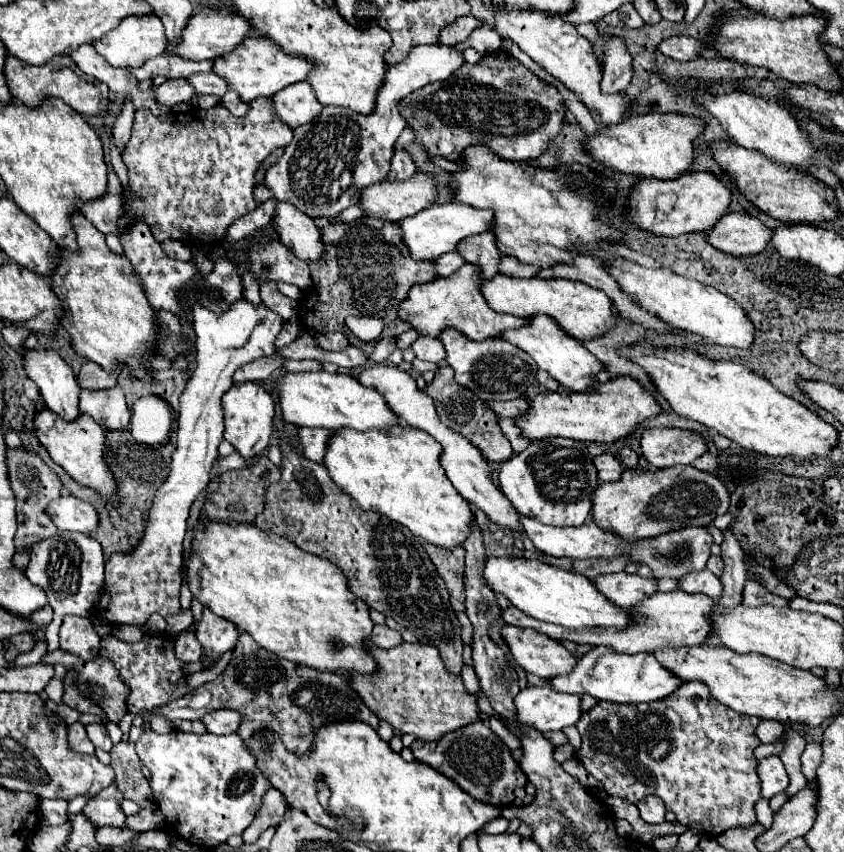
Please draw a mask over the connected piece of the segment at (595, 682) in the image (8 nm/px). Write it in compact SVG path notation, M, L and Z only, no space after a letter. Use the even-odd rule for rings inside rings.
M594 647L592 651L588 651L586 655L582 655L578 659L578 665L572 669L572 673L568 675L558 675L556 679L552 679L552 687L556 687L558 691L564 693L578 693L578 695L592 695L598 701L614 701L614 703L644 703L644 701L660 701L670 697L684 681L680 677L676 677L670 669L664 669L664 665L650 653L616 653L610 647Z

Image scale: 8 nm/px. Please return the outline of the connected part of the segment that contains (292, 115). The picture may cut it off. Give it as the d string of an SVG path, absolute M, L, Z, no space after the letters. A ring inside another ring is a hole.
M308 81L288 85L288 89L276 93L272 101L276 105L276 113L280 115L280 119L292 125L292 129L310 123L324 109L324 105L316 99L316 93Z

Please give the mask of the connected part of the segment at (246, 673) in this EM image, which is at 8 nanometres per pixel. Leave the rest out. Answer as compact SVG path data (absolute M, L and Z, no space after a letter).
M242 633L232 649L232 659L222 675L214 681L200 685L188 697L176 699L164 707L146 711L142 717L148 723L152 715L176 719L202 719L214 709L236 709L242 713L244 721L238 729L238 735L248 739L256 729L268 727L280 735L284 747L290 753L306 755L314 749L316 731L328 723L340 721L364 721L370 727L378 729L380 719L376 713L364 705L362 697L350 687L350 675L338 673L320 673L308 669L294 661L276 657L274 653L262 649L248 633Z

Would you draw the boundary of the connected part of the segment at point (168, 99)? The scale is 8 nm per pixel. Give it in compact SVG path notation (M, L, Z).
M182 77L182 79L168 79L160 87L156 87L156 97L164 101L164 105L180 105L180 103L192 103L192 97L196 95L196 89Z

